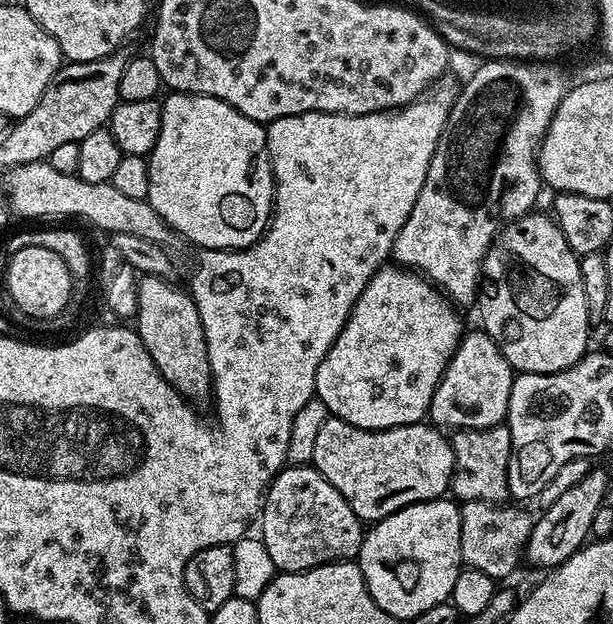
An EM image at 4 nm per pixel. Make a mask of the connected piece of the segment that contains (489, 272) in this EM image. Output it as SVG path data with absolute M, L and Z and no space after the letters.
M533 210L526 216L520 216L517 220L513 220L501 231L496 237L496 243L492 249L486 254L484 259L484 267L482 269L482 279L478 289L478 309L480 308L480 320L482 330L493 340L498 346L498 350L502 350L502 354L506 358L506 362L510 362L510 366L517 373L529 372L530 374L550 374L551 372L561 372L570 366L574 366L589 351L588 345L588 327L590 321L588 319L588 299L586 298L586 290L582 286L582 270L580 269L580 257L574 250L570 250L570 242L566 242L566 238L562 234L562 230L556 224L555 219L547 211Z

